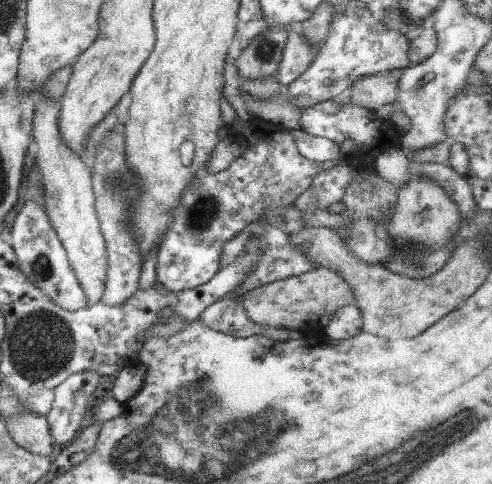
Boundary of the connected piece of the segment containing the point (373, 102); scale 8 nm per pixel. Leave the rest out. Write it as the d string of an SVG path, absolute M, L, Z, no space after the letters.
M399 70L360 77L348 90L348 102L375 112L394 104L398 98L399 78Z

